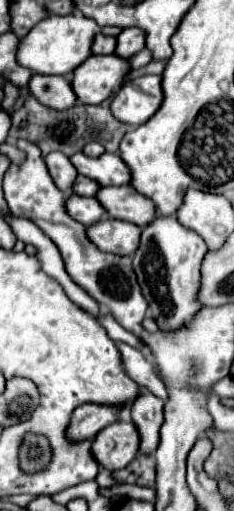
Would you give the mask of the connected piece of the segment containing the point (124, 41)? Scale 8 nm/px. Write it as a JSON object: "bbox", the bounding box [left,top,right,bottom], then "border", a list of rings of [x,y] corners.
{"bbox":[114,28,144,60],"border":[[[126,28],[116,38],[116,52],[114,54],[130,60],[142,48],[144,48],[144,32],[140,32],[140,28]]]}

